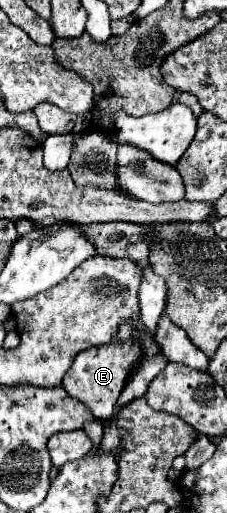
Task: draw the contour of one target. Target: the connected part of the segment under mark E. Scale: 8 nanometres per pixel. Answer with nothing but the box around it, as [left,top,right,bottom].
[62,321,142,421]

